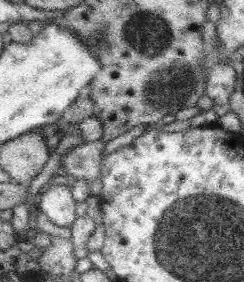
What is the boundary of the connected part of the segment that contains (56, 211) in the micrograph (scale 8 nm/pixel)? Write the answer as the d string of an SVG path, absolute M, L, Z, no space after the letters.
M67 184L66 186L45 188L37 199L41 212L57 227L71 228L73 226L73 222L78 218L75 214L76 203L72 190L69 190Z

